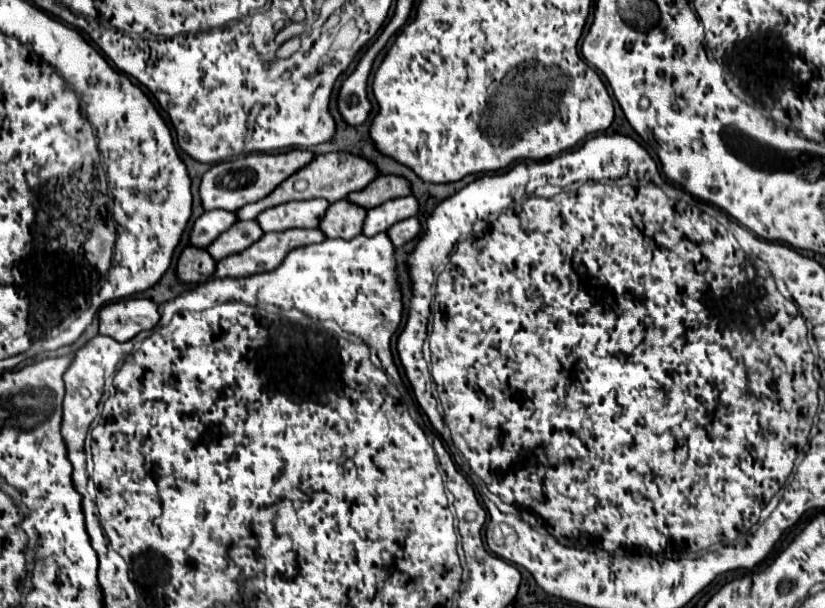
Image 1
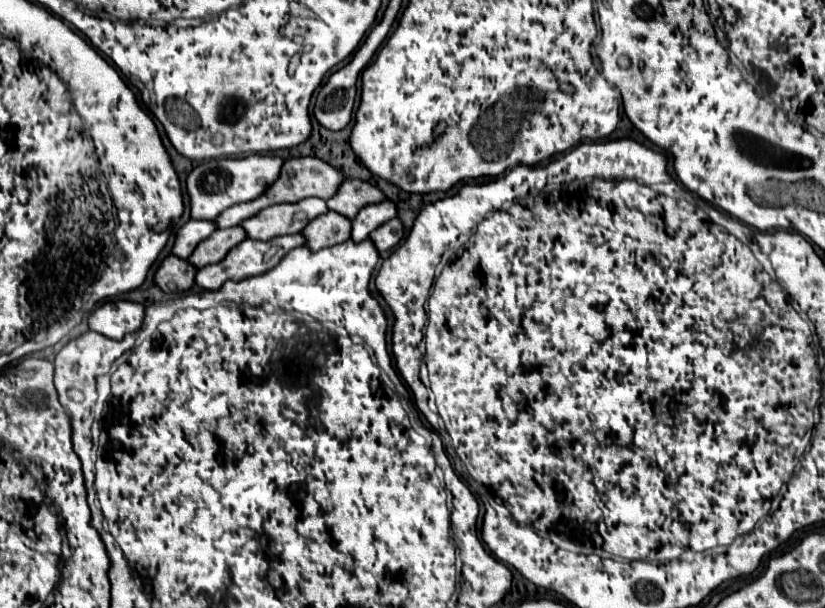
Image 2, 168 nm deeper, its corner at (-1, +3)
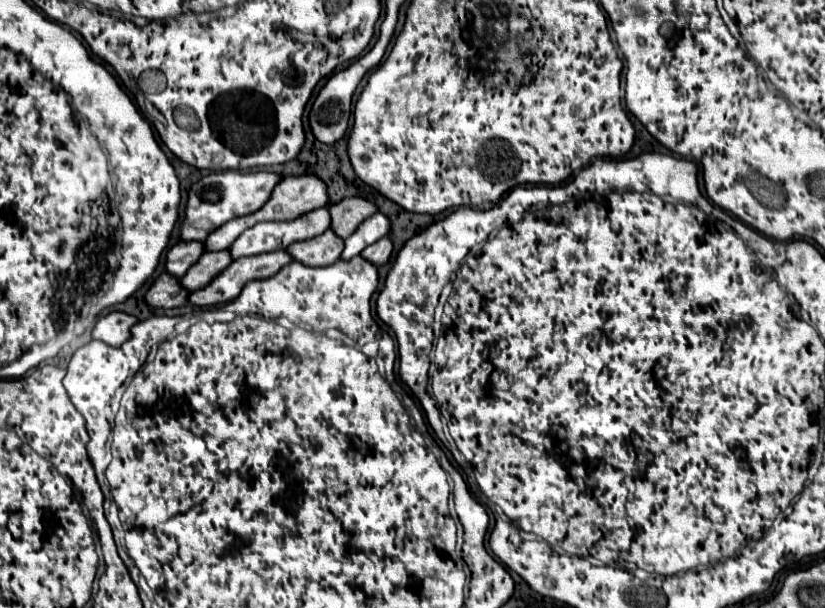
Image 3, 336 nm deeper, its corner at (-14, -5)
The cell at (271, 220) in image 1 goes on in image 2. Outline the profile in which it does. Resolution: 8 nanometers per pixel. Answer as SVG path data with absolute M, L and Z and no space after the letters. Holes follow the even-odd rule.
M302 199L298 203L280 203L266 207L258 215L242 221L242 229L246 231L246 237L270 241L280 235L292 235L300 233L314 217L328 213L324 199Z

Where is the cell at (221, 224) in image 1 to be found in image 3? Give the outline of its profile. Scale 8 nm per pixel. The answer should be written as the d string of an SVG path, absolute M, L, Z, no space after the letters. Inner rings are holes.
M187 241L177 243L167 253L167 271L173 271L177 277L183 277L187 269L199 261L199 257L205 253L205 243L201 241Z

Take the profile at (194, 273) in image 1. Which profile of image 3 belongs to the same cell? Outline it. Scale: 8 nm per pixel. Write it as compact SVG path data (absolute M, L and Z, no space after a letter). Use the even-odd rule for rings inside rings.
M161 273L145 295L151 307L163 307L163 309L181 307L187 303L187 297L189 291L181 285L181 279L171 273Z

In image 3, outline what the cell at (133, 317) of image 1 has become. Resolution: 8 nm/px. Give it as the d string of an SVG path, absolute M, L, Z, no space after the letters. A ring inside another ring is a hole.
M113 311L105 317L101 317L93 329L93 339L99 339L111 347L121 347L129 337L131 337L131 327L139 319L123 313L123 311Z

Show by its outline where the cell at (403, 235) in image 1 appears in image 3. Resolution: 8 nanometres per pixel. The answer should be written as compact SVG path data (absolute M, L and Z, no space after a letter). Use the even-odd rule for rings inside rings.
M383 237L375 245L367 247L361 255L367 257L375 265L385 265L391 259L391 253L393 253L393 241L391 241L391 237Z

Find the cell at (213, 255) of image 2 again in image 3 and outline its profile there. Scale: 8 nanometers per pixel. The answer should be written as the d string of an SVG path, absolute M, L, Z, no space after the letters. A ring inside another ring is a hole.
M229 249L223 251L207 251L201 255L201 259L185 273L185 277L181 277L183 287L195 291L205 287L207 283L213 281L213 277L217 277L223 269L227 269L227 265L231 263L231 253Z

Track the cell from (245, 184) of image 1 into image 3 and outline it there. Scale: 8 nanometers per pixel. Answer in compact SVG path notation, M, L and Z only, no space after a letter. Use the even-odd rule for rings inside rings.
M217 171L209 173L201 181L197 181L189 191L189 201L185 209L185 221L181 225L181 239L183 241L205 241L211 231L221 227L223 223L249 215L259 211L267 199L271 197L271 191L281 181L281 175L271 171Z

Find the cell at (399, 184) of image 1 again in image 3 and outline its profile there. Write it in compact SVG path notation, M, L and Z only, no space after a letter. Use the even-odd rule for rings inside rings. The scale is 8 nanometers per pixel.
M347 197L335 205L329 205L329 209L331 209L331 229L335 229L335 233L339 233L339 237L343 239L353 235L361 221L377 213L377 207L363 197Z

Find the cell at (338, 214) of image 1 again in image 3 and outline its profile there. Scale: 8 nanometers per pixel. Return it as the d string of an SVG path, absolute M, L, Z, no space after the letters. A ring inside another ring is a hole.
M327 229L325 233L307 239L307 241L297 241L291 245L289 253L295 261L301 261L311 267L325 267L335 263L345 247L345 239L341 239L333 229Z

